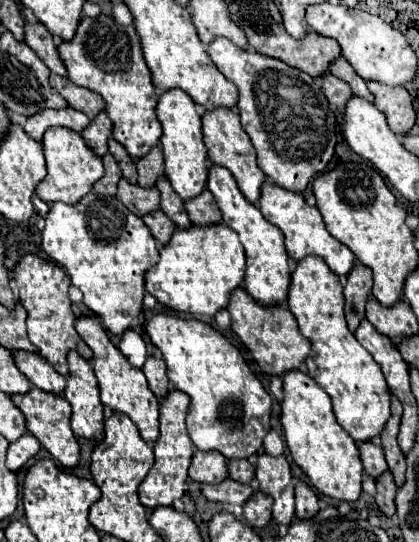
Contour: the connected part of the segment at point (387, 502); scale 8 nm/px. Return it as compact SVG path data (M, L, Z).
M386 469L384 475L380 475L380 479L376 481L376 505L380 507L380 511L384 515L394 515L396 507L394 507L394 495L396 495L396 483L392 479L392 473Z

